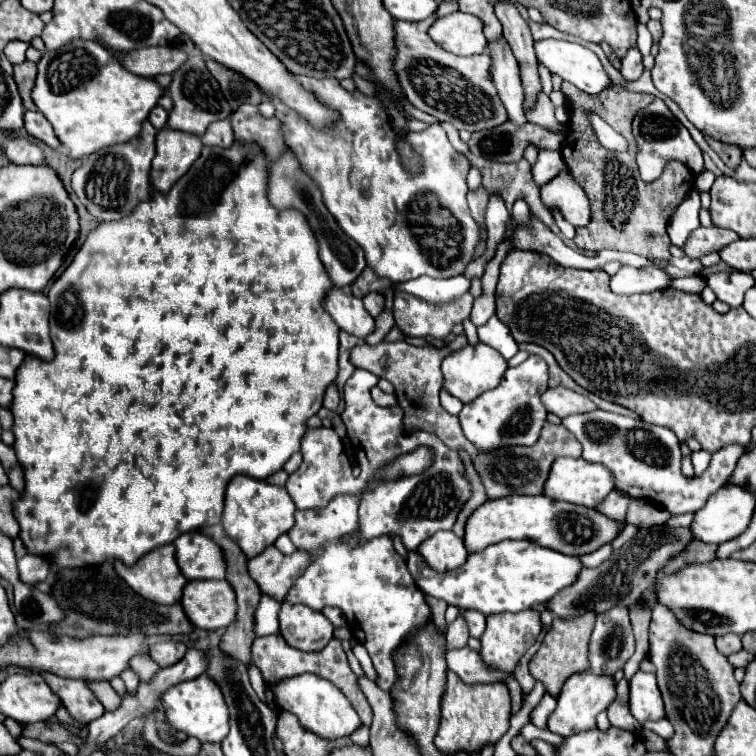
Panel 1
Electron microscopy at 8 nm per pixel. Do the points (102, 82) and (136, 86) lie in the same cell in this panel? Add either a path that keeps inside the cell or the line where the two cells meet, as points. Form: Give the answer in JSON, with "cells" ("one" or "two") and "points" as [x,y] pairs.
{"cells":"one","points":[[119,83]]}

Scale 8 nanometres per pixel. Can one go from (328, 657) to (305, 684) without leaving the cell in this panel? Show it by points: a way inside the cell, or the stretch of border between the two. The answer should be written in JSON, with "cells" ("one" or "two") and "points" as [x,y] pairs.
{"cells":"two","points":[[266,687],[276,686],[287,678],[311,673],[332,682],[345,694],[349,702],[351,702],[351,706],[356,710]]}

